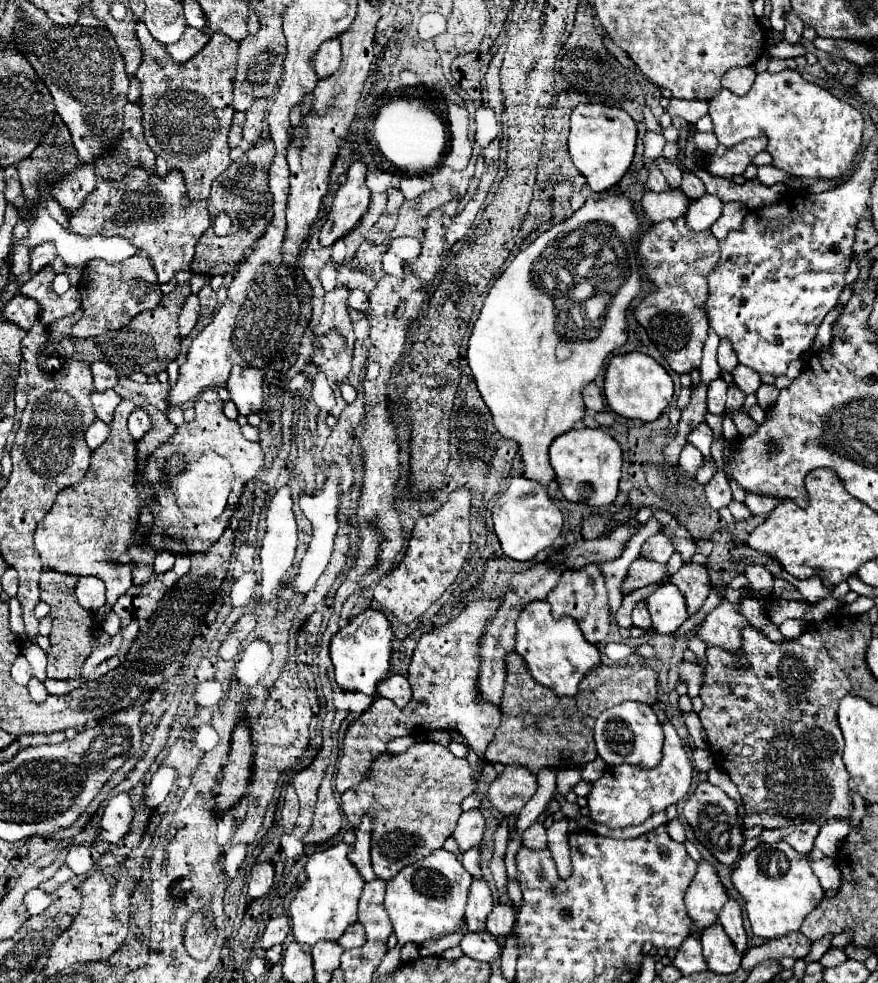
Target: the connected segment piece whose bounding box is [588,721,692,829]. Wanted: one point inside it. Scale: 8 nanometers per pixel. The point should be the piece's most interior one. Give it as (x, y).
(623, 796)

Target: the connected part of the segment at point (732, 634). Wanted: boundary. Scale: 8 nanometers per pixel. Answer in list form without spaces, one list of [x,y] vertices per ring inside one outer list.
[[[724,599],[712,613],[706,615],[698,627],[696,637],[706,643],[706,647],[726,649],[738,667],[746,665],[746,655],[742,653],[742,629],[752,627],[752,623],[740,613],[740,601],[732,603]]]

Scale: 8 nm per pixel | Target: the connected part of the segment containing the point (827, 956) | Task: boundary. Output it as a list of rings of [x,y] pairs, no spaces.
[[[832,947],[832,949],[828,949],[828,951],[822,955],[820,963],[822,963],[824,967],[838,967],[838,965],[842,965],[846,959],[848,959],[848,957],[846,957],[846,953],[842,953],[842,949]]]

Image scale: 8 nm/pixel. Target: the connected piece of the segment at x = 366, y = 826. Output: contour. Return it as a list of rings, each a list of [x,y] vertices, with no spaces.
[[[364,817],[354,833],[356,833],[356,843],[348,855],[350,863],[358,869],[358,873],[362,875],[364,881],[374,881],[378,877],[370,865],[370,833],[372,833],[370,817]]]

